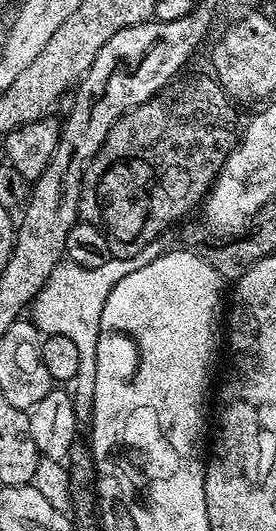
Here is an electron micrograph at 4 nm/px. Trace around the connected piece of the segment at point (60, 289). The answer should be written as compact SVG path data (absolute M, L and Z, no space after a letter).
M156 239L141 251L137 251L137 255L125 258L111 257L101 267L92 269L64 260L49 275L49 279L29 306L30 320L40 334L65 335L65 339L73 339L73 343L77 347L77 355L80 357L81 363L77 366L71 398L73 399L73 411L81 423L90 422L93 415L101 311L105 311L105 301L109 299L109 291L113 291L113 287L117 287L117 283L121 283L121 279L125 279L125 275L146 267L148 263L153 263L153 259L168 252L169 245L166 245L165 242L166 240Z

